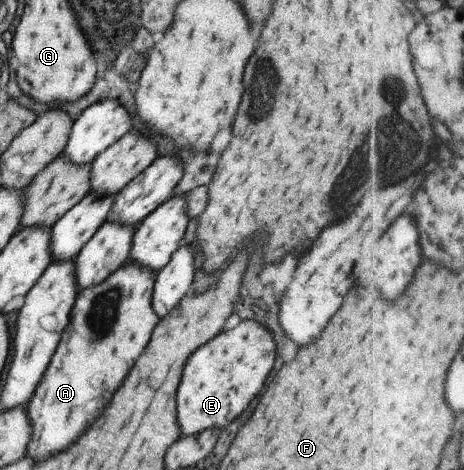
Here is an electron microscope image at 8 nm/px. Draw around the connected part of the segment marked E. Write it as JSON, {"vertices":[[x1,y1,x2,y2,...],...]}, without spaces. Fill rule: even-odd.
{"vertices":[[242,320,232,330,224,330,200,346,186,360,176,392,176,422,182,434,196,434,212,426,224,428,246,410,272,368,274,340,270,334,262,323]]}

